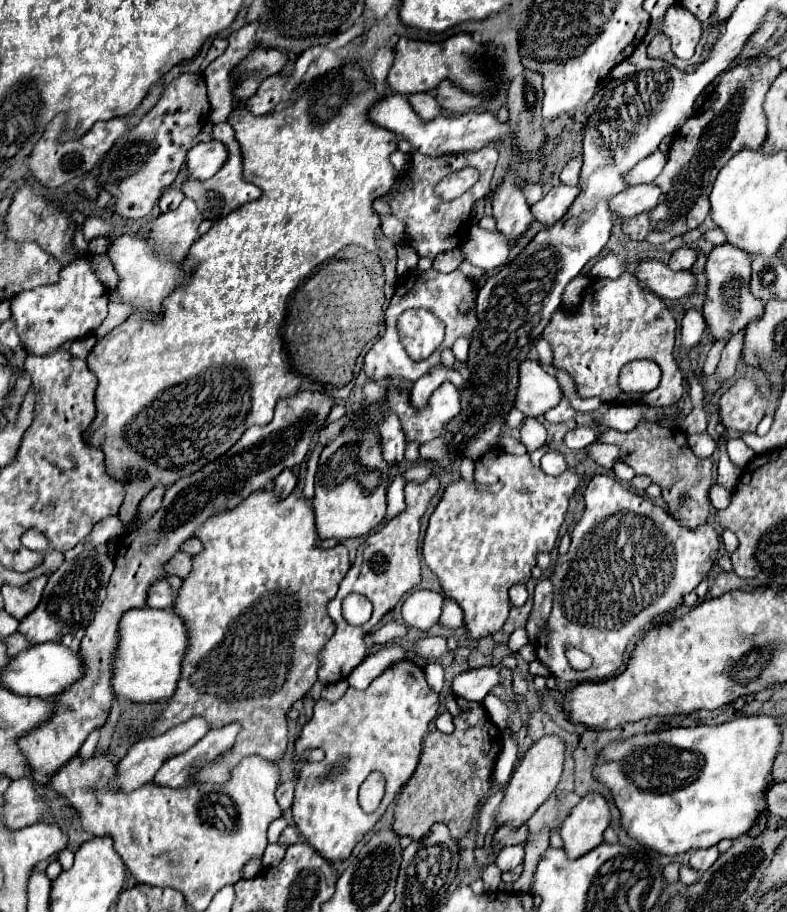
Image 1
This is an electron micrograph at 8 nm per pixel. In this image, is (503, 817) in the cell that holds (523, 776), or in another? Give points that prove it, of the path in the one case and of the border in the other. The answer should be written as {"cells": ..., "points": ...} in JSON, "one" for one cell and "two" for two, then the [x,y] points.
{"cells":"one","points":[[524,792]]}

